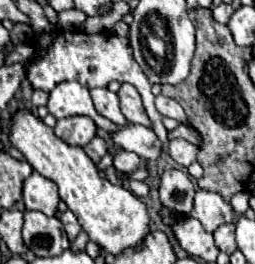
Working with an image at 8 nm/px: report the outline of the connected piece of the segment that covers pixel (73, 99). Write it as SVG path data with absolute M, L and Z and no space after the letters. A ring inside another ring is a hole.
M65 81L59 83L51 93L49 93L49 103L47 109L53 117L61 119L61 117L73 117L73 115L87 115L91 117L101 129L105 131L119 131L121 125L115 125L113 121L97 115L91 97L89 97L89 89L75 83L75 81Z

